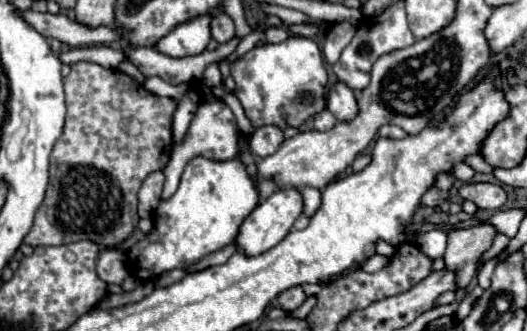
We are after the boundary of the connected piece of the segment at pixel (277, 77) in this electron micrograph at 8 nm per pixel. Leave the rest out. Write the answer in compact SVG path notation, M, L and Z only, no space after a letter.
M291 35L277 45L265 43L261 47L253 47L231 63L231 77L237 83L235 97L241 101L255 127L301 127L311 115L325 109L327 71L321 49L313 39Z

